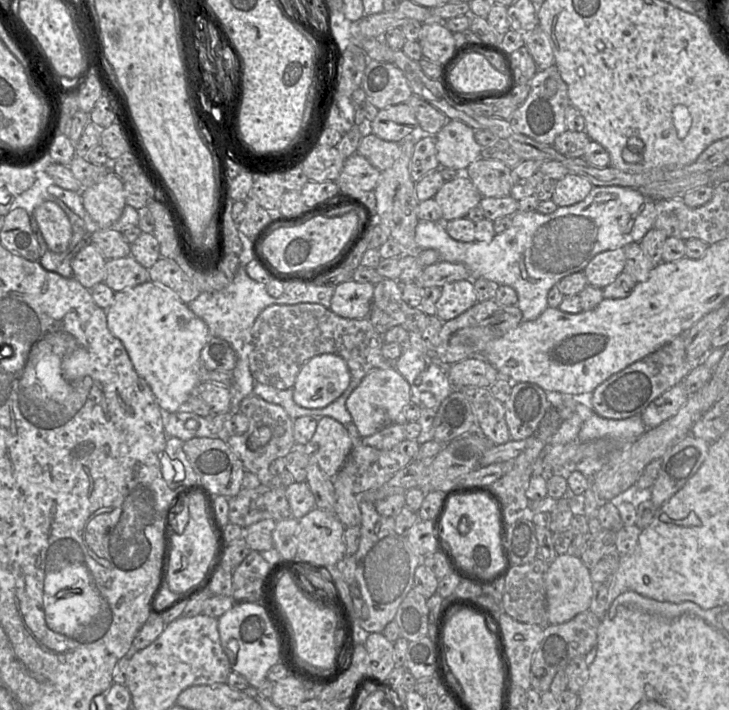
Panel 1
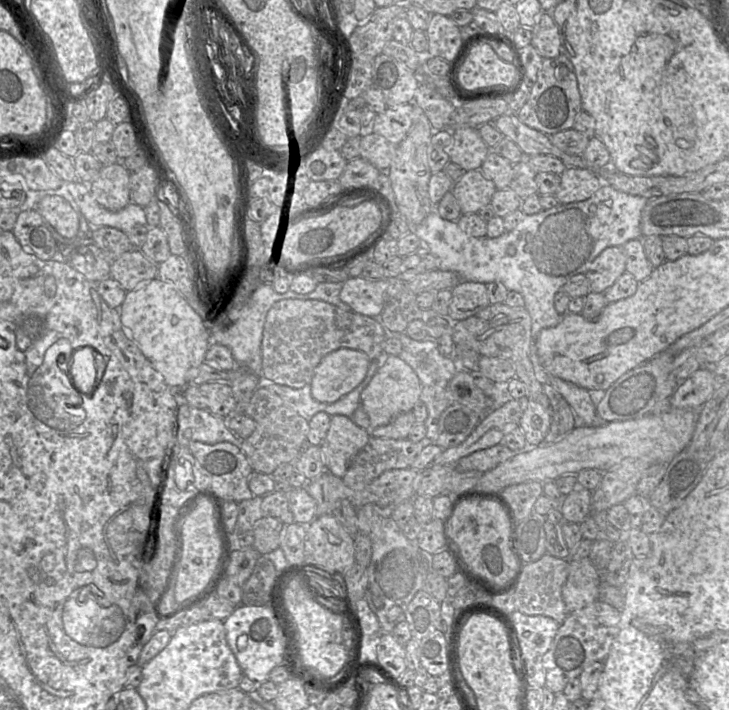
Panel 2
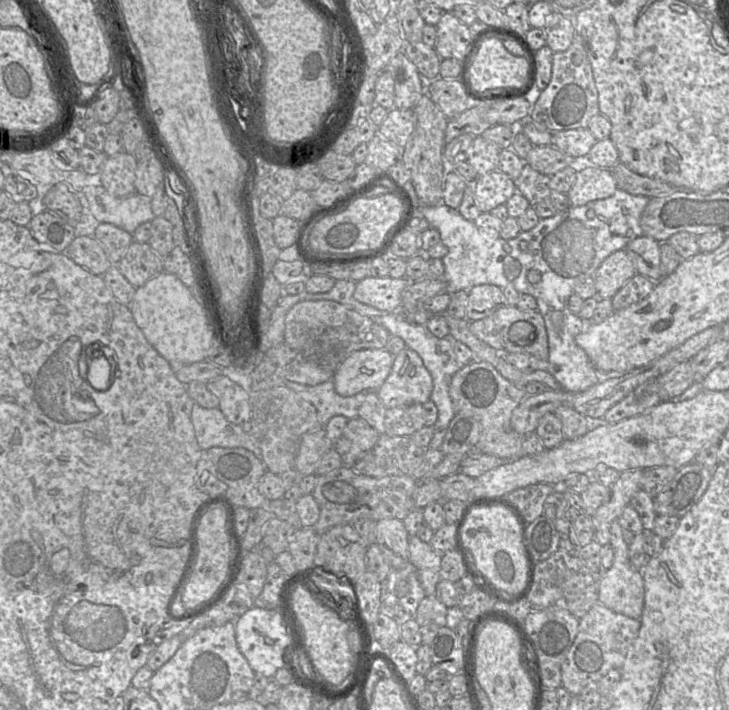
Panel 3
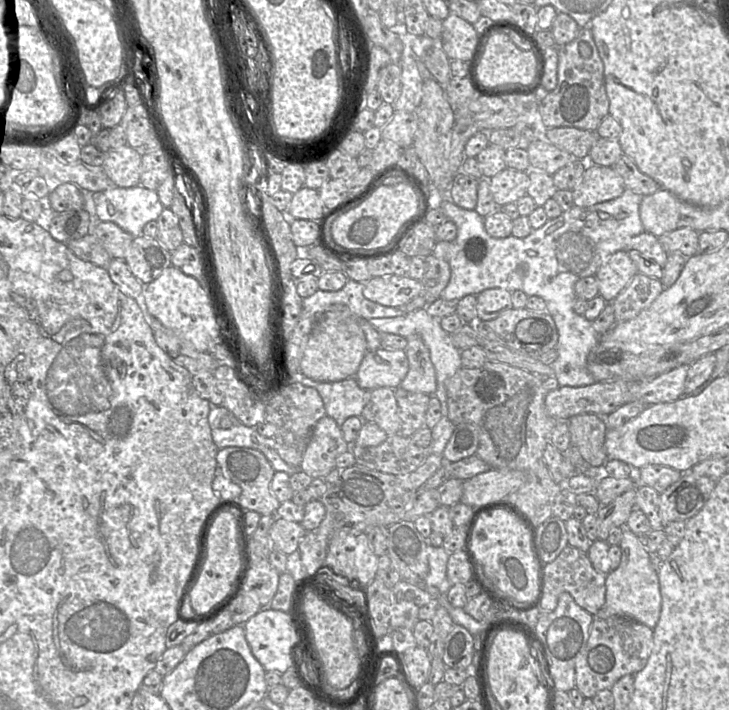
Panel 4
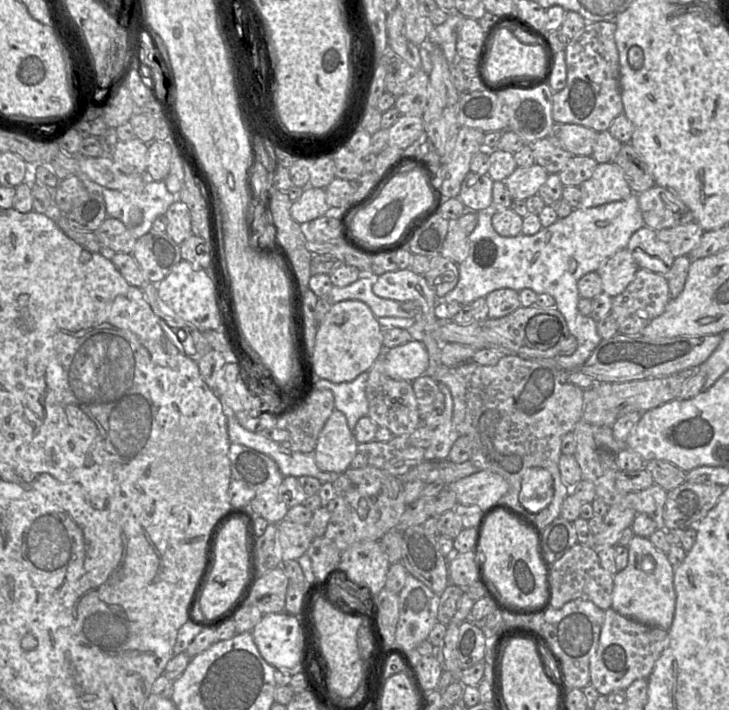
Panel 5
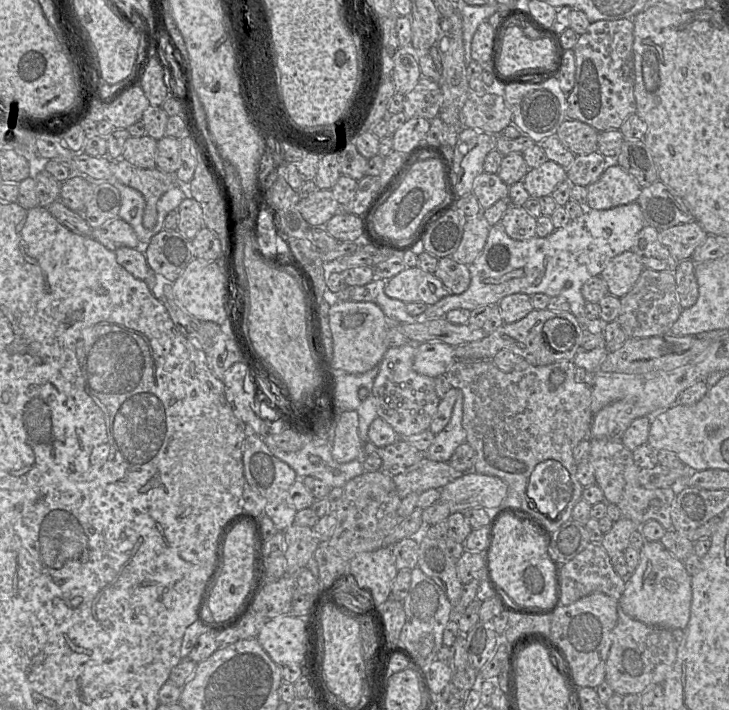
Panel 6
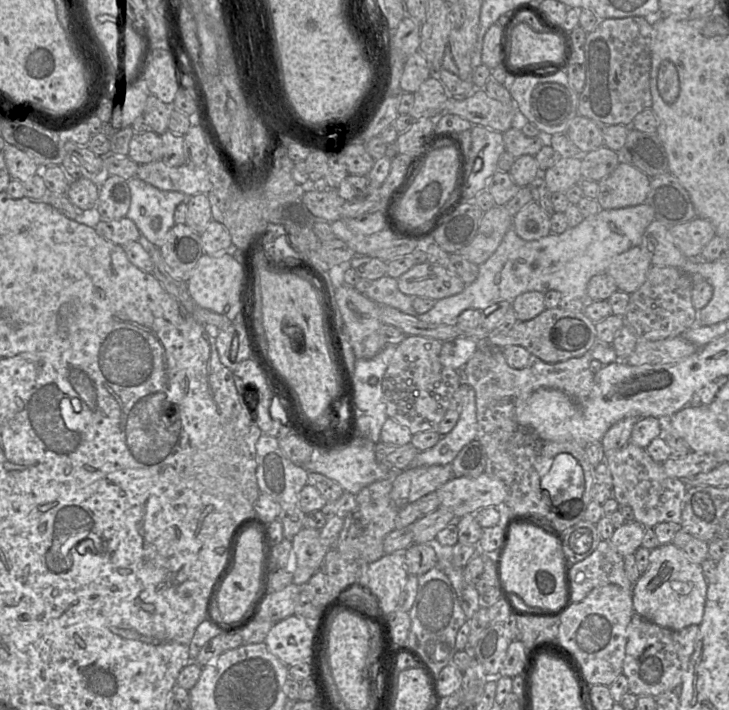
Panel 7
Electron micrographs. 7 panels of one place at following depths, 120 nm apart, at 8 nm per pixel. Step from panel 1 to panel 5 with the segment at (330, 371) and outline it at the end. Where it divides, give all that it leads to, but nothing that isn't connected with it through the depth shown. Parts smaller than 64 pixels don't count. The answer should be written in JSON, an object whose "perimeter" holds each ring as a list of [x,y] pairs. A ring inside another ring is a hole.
{"perimeter":[[[417,340],[385,350],[385,373],[395,380],[412,382],[425,374],[428,363],[426,347]]]}

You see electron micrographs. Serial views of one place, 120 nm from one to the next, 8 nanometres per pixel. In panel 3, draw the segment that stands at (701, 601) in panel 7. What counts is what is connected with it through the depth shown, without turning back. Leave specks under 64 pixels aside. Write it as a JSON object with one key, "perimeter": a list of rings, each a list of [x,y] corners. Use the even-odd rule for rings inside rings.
{"perimeter":[[[618,520],[610,524],[610,545],[614,550],[614,562],[600,576],[598,603],[617,613],[640,620],[644,607],[644,580],[641,572],[630,565],[628,544],[623,539],[622,531]]]}

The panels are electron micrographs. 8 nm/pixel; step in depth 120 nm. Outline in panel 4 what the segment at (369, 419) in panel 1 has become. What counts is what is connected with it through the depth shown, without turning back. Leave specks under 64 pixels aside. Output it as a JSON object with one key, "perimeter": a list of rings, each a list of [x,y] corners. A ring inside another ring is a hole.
{"perimeter":[[[410,335],[407,341],[405,353],[409,367],[399,387],[409,392],[432,396],[436,391],[436,373],[429,349],[419,335]]]}

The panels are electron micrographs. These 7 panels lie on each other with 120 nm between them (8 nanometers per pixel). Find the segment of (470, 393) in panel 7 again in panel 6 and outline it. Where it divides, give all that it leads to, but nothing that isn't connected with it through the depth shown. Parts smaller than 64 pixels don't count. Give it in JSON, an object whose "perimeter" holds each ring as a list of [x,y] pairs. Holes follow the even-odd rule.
{"perimeter":[[[459,390],[450,421],[445,428],[435,434],[429,448],[423,452],[423,458],[448,462],[455,449],[466,442],[466,431],[462,426],[463,395]]]}

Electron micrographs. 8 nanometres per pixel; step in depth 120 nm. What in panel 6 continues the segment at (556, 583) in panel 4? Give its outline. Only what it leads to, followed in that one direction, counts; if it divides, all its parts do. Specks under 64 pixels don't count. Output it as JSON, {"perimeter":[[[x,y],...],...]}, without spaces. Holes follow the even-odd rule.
{"perimeter":[[[589,543],[582,552],[562,566],[561,605],[570,605],[593,593],[603,593],[618,601],[623,594],[625,585],[626,580],[615,572],[610,555],[601,546],[601,543]]]}

